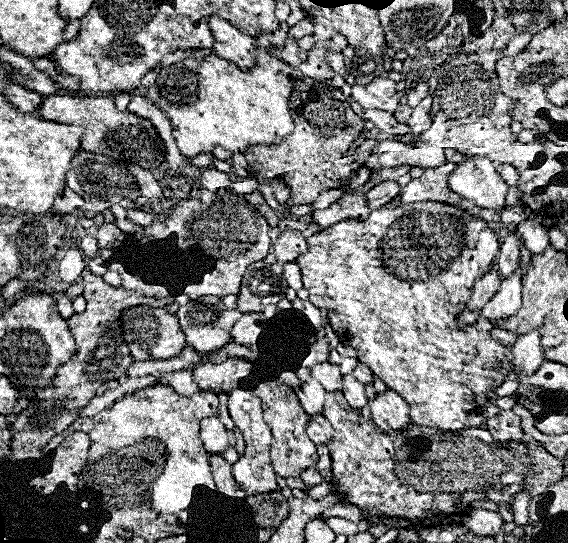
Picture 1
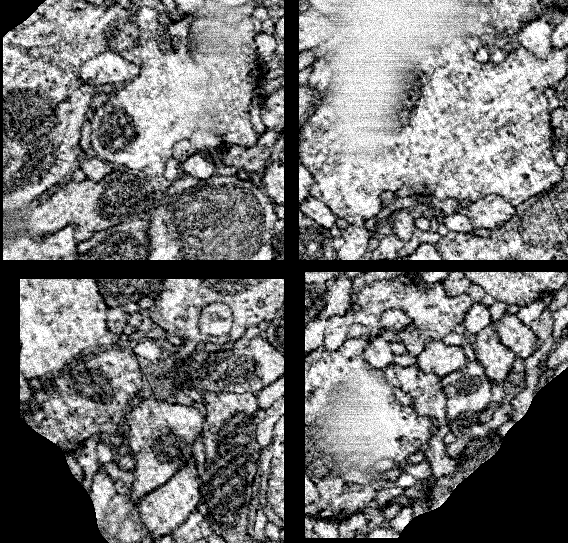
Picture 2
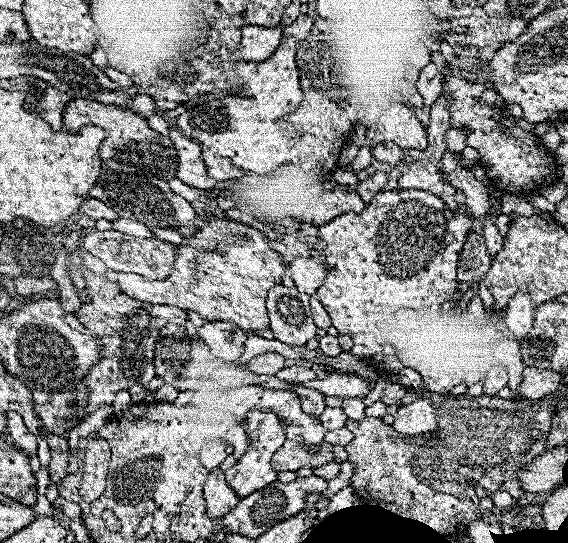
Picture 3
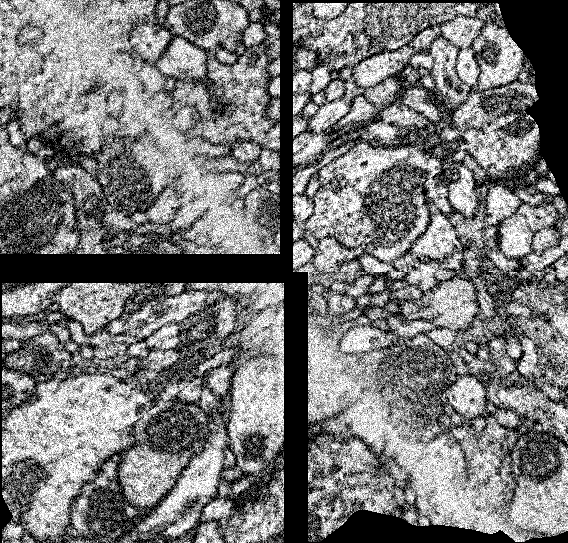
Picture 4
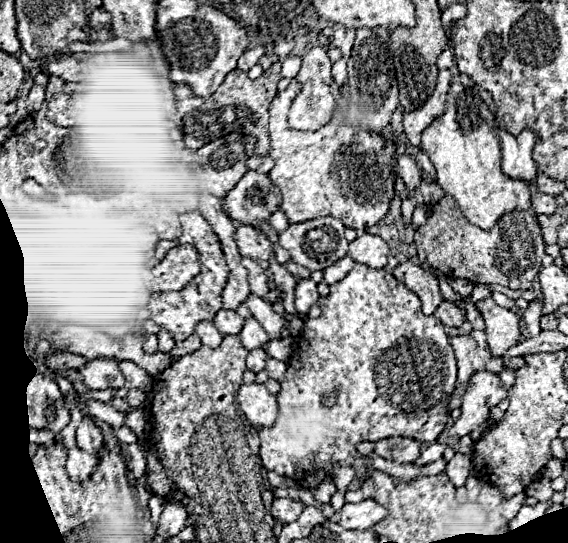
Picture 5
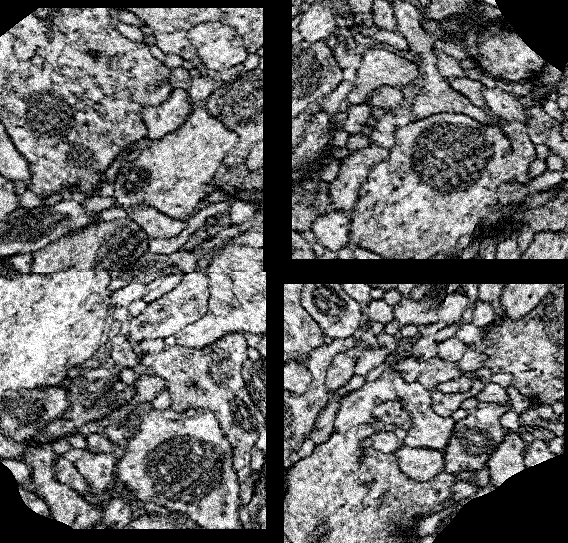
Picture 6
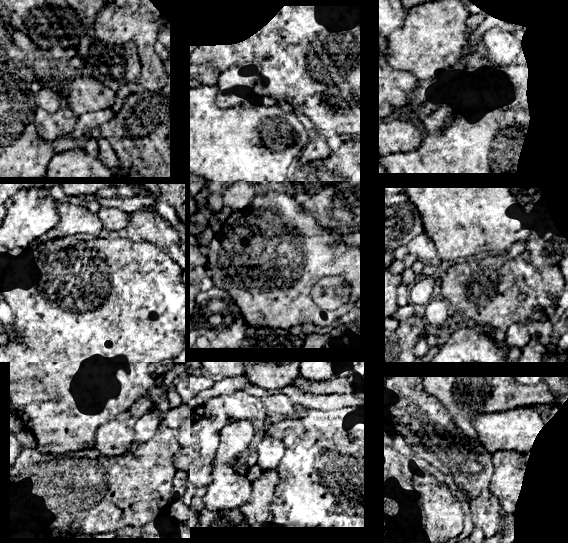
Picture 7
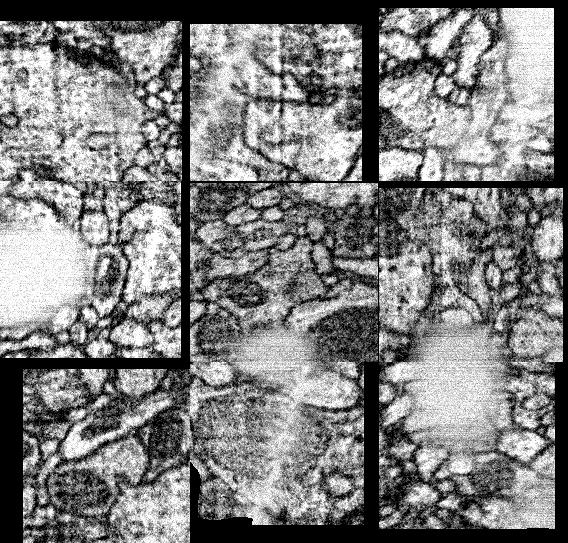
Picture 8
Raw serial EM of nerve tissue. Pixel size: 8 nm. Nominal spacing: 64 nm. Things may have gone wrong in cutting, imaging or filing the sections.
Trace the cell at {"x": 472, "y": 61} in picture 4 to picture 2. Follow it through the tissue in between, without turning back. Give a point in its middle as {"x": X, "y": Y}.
{"x": 536, "y": 37}

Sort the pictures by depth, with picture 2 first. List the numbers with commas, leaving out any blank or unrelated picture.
2, 7, 1, 5, 3, 6, 8, 4

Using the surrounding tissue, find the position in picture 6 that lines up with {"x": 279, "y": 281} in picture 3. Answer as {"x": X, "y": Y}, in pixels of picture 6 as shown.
{"x": 313, "y": 253}

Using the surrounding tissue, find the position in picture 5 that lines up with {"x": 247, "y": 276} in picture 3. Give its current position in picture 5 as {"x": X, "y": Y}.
{"x": 334, "y": 193}

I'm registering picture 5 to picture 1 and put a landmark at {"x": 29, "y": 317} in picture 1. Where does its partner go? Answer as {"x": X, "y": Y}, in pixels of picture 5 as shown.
{"x": 228, "y": 35}

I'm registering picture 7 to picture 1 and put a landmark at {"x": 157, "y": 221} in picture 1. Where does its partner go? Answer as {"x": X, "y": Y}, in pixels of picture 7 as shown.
{"x": 329, "y": 245}

